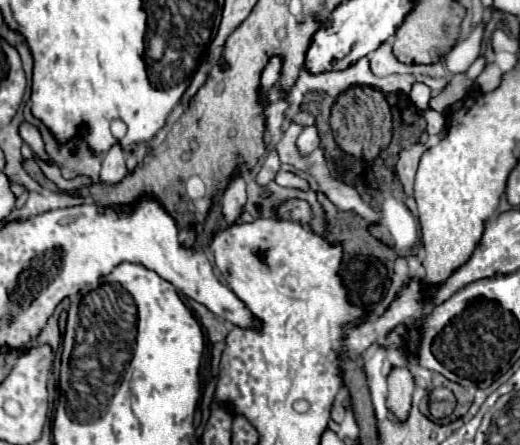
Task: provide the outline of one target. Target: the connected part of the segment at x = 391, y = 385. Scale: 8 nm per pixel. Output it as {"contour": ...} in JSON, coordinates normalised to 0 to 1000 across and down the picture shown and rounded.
{"contour":[[[754,827],[746,840],[742,912],[762,944],[781,944],[792,917],[792,890],[800,876],[796,840],[785,827]]]}

